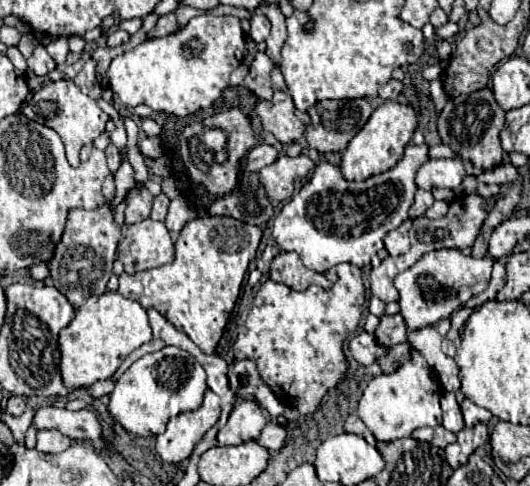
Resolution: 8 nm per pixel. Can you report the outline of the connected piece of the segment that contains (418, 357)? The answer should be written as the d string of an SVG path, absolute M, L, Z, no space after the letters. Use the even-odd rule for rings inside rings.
M413 351L409 363L401 365L391 375L375 377L367 385L357 407L357 415L369 427L377 441L395 441L401 437L409 437L419 427L437 427L441 423L441 395L443 387L427 365L425 357L419 351Z

